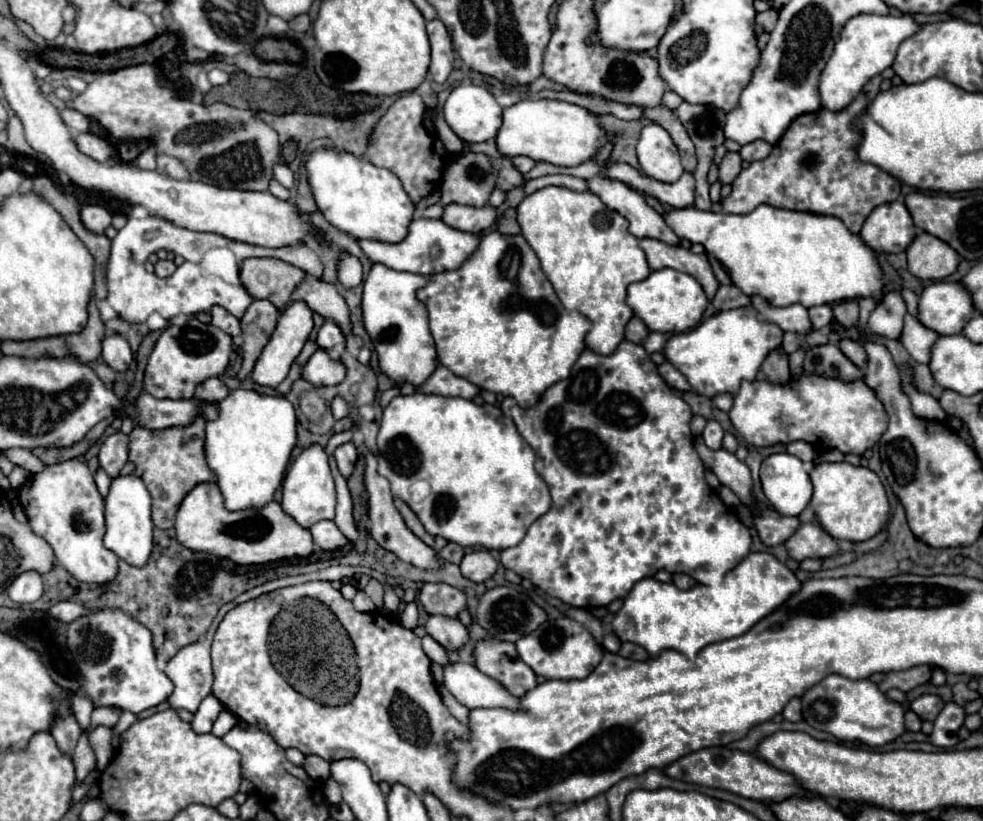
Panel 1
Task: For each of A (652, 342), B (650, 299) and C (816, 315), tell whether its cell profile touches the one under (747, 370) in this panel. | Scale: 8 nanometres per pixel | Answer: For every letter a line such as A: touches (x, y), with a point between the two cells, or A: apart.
A: touches (666, 342)
B: touches (687, 330)
C: apart

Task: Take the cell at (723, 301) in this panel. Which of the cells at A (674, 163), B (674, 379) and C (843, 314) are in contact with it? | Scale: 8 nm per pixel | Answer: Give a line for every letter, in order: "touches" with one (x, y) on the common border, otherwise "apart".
A: apart
B: apart
C: apart

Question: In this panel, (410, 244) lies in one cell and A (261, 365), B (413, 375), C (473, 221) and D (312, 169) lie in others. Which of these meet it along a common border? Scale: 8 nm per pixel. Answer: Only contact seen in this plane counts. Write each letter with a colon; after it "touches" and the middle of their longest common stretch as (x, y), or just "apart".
A: apart
B: touches (400, 270)
C: touches (458, 229)
D: touches (388, 242)

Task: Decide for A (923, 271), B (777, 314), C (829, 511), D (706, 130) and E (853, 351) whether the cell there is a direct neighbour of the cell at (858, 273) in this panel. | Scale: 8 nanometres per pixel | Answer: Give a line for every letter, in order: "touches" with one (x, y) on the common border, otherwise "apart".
A: apart
B: touches (777, 305)
C: apart
D: touches (701, 209)
E: apart

